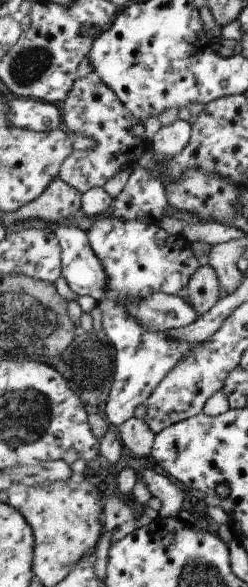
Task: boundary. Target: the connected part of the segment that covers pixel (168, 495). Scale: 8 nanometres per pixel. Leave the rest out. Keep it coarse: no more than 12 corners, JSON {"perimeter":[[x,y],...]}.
{"perimeter":[[154,469],[137,475],[162,500],[161,516],[176,518],[182,489]]}

